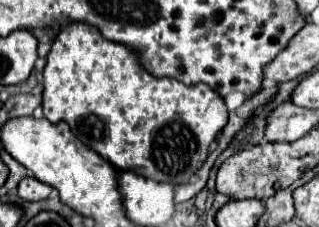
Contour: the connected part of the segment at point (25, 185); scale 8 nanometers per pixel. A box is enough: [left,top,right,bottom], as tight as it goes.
[18,177,52,201]

